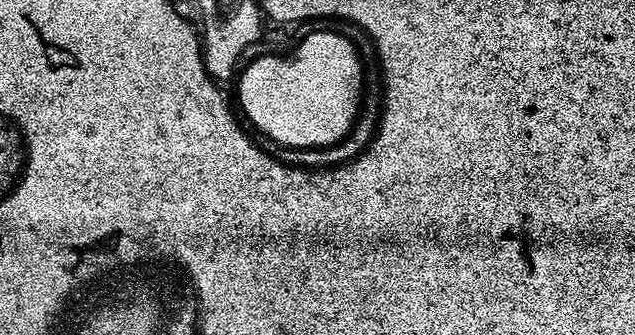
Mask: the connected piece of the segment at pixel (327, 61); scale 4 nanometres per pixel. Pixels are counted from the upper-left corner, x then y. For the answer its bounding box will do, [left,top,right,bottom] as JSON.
[243,33,359,145]

